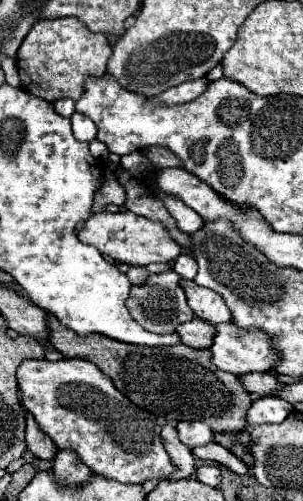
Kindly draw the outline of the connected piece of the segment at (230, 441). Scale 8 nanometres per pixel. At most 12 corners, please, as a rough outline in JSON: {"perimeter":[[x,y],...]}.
{"perimeter":[[216,433],[214,441],[252,469],[250,433]]}

